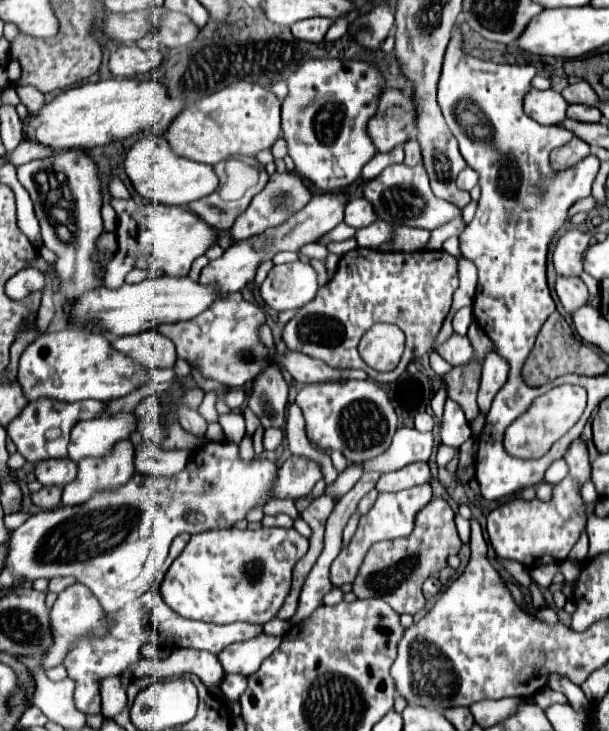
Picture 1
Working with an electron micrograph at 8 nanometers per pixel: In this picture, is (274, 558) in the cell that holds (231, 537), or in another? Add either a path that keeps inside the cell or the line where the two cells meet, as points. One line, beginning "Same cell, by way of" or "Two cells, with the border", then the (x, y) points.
Same cell, by way of (254, 547)

